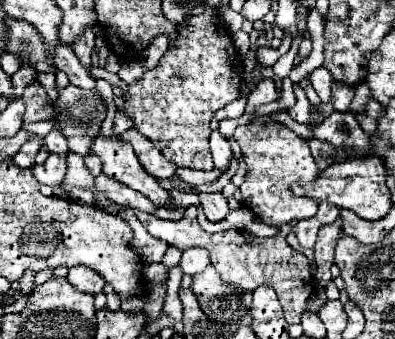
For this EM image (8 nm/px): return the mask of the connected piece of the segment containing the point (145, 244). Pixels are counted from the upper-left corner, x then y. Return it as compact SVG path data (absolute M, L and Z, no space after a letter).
M126 208L120 216L122 216L122 218L130 224L130 228L134 230L132 246L134 246L134 250L138 250L138 254L142 256L142 260L144 260L146 264L162 262L162 256L164 256L168 244L162 242L162 240L154 240L154 238L144 230L144 226L140 224L140 220L136 218L136 214L134 214L132 208Z

